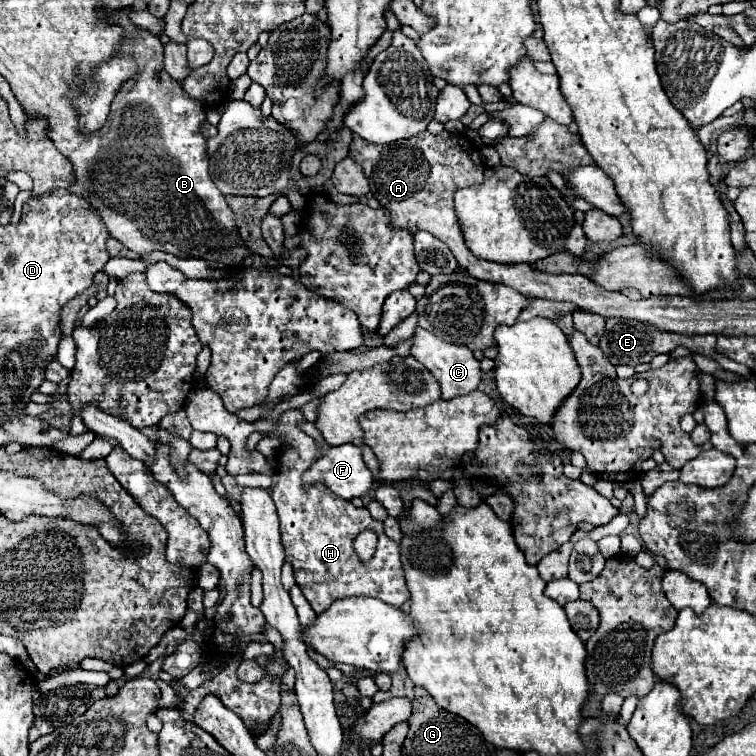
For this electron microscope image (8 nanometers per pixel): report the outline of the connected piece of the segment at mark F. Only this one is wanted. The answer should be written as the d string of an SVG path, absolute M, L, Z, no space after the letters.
M354 444L328 448L328 452L322 454L308 472L304 472L302 486L308 488L308 484L316 484L316 478L344 500L366 494L374 484L374 476L362 460L362 450Z

